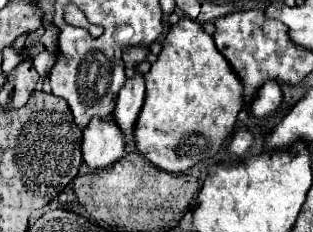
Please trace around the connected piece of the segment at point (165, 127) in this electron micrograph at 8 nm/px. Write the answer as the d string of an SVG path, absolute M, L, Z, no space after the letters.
M180 18L178 24L172 26L168 36L164 38L164 48L158 54L158 60L144 74L146 78L146 98L140 116L136 118L136 134L134 146L140 154L144 154L156 168L180 174L192 168L194 164L214 158L222 148L226 138L232 134L238 112L242 110L242 84L240 78L232 72L226 58L218 52L210 34L202 30L202 26L190 18Z

